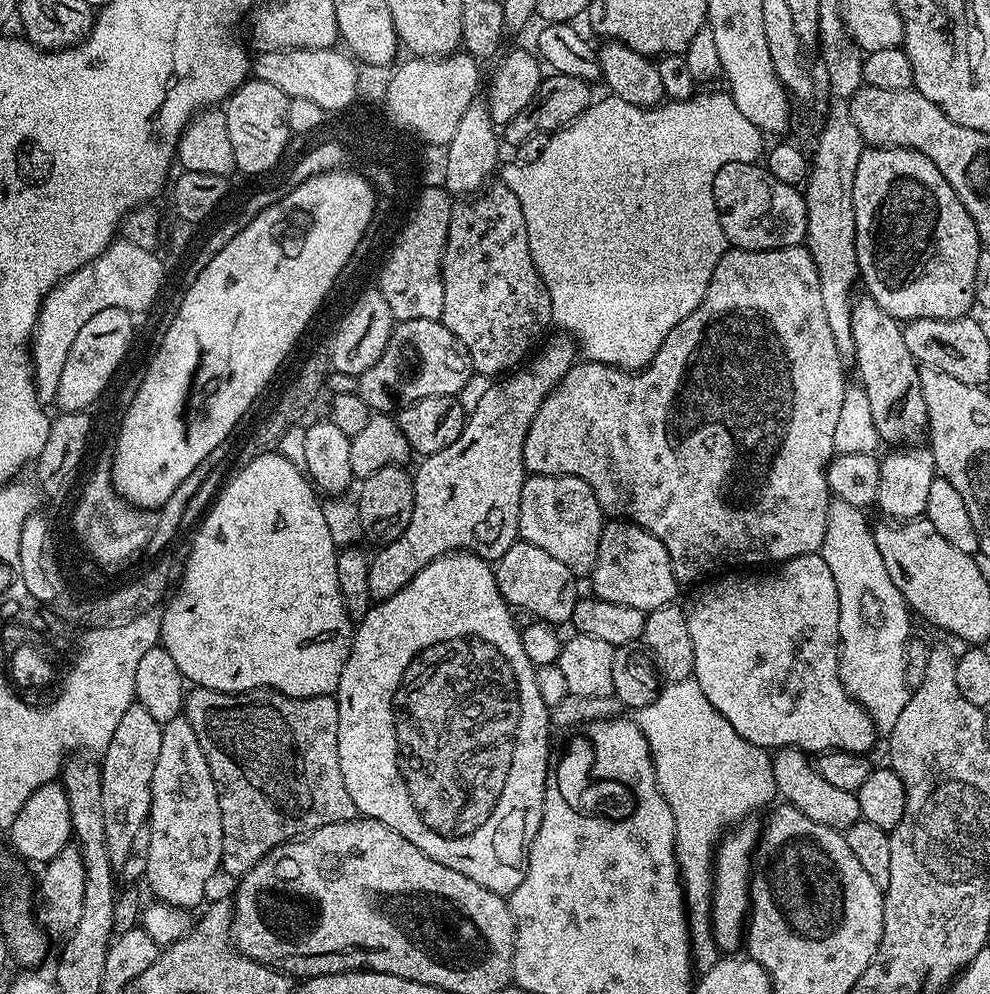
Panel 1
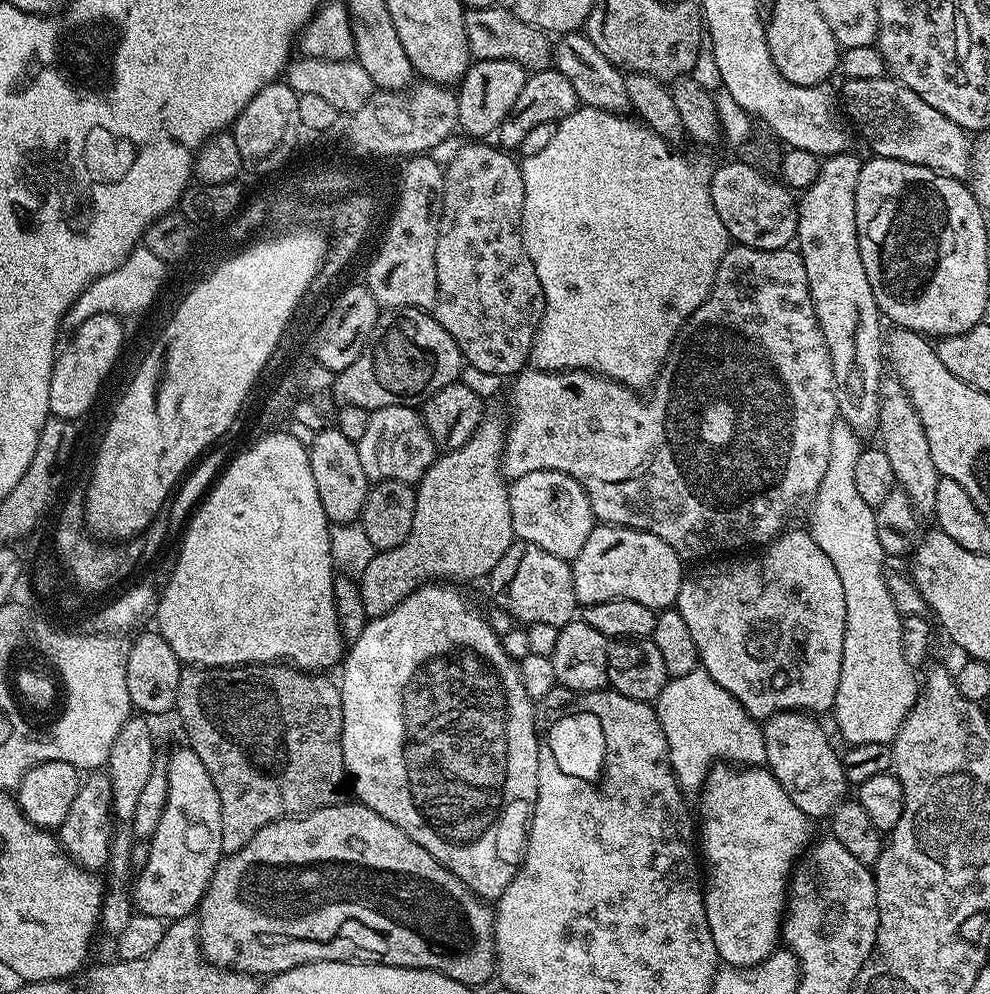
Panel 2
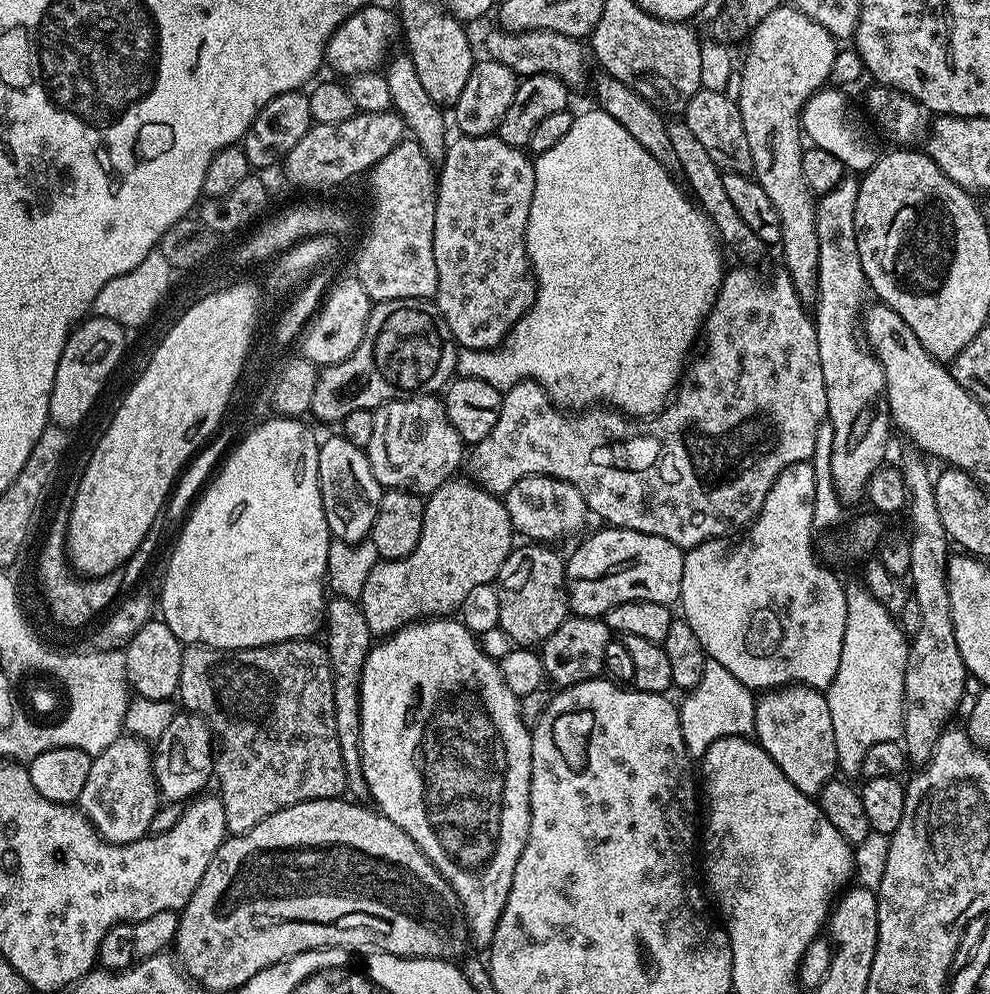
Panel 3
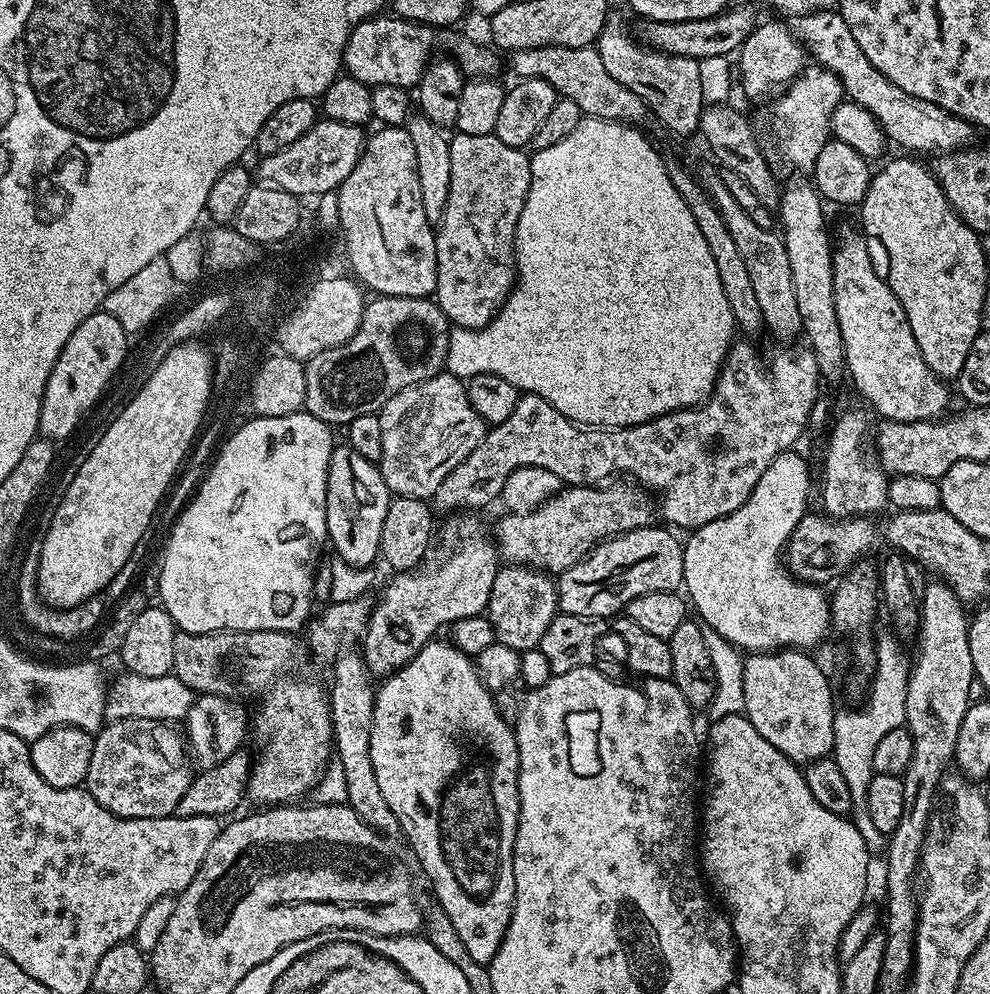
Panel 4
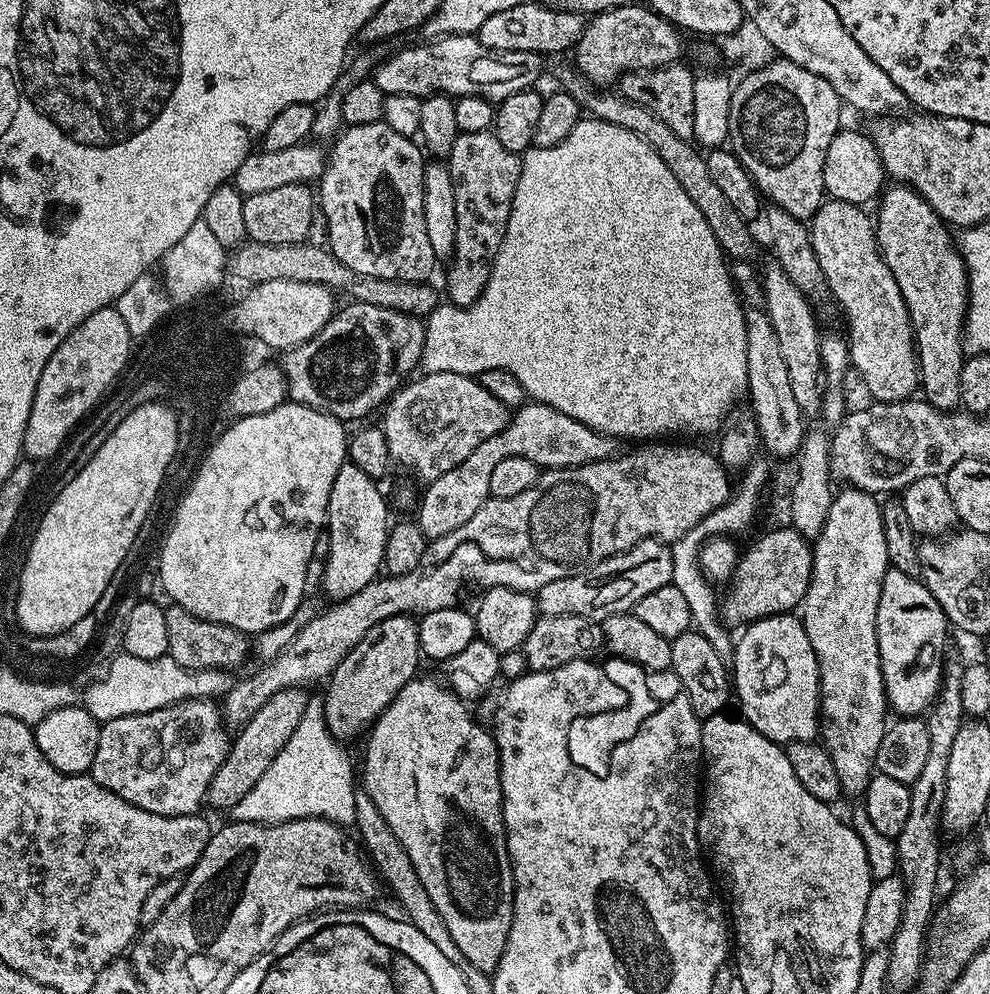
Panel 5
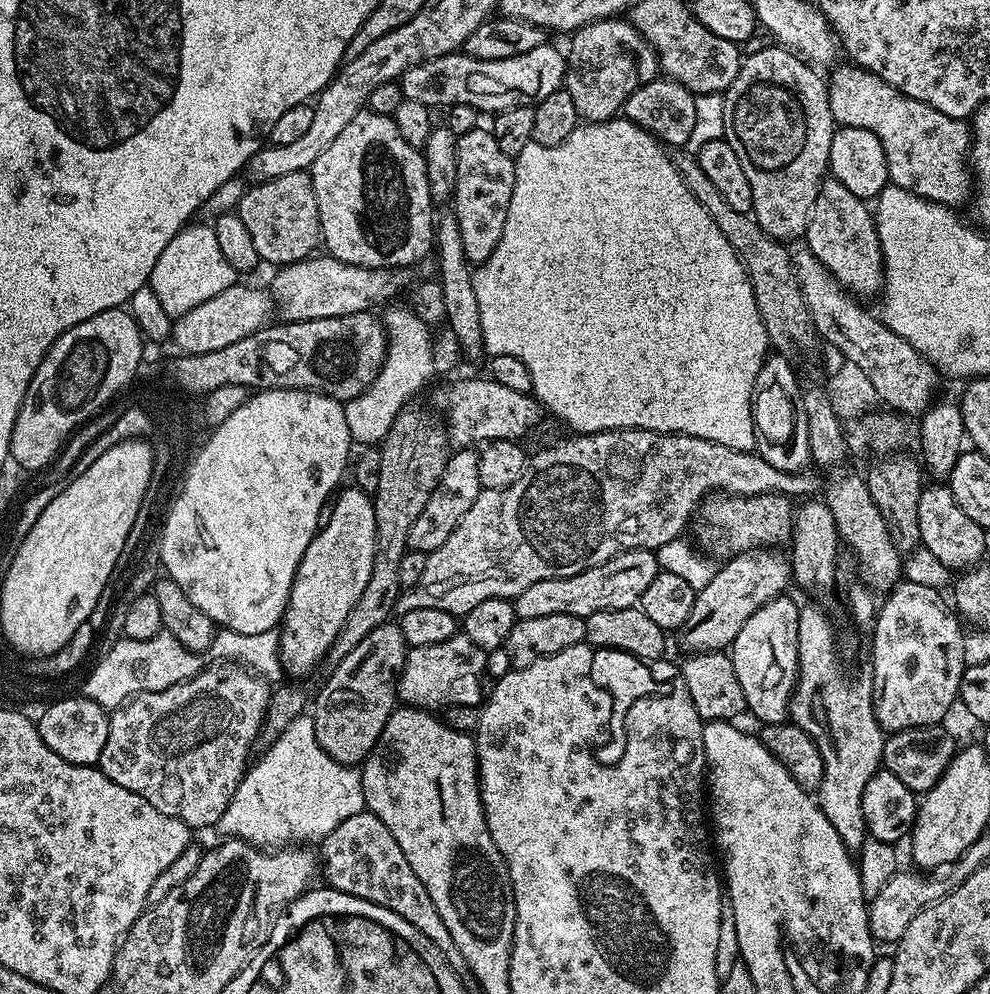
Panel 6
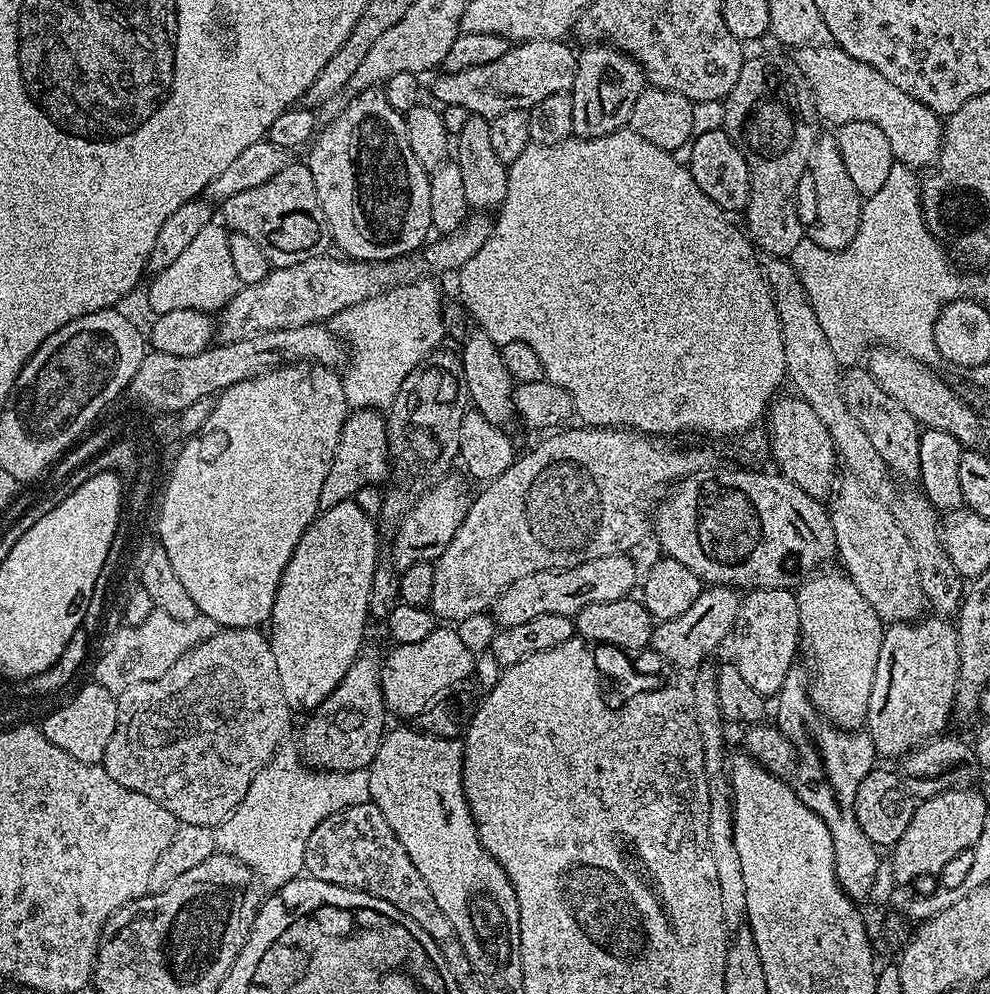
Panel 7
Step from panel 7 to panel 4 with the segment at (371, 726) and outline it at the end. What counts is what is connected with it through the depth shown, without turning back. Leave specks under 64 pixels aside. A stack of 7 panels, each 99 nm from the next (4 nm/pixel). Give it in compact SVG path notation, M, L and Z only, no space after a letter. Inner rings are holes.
M475 515L465 516L468 517L456 524L456 549L445 560L393 575L391 577L393 580L389 582L384 597L378 602L375 601L368 620L368 628L362 637L362 645L364 644L362 655L373 677L383 678L398 671L402 666L406 666L406 662L410 662L410 658L414 658L414 654L418 654L422 646L426 646L434 639L439 633L436 632L439 628L445 629L460 619L479 616L487 609L490 602L490 590L494 586L494 578L498 571L498 563L496 564L498 549L489 537L487 540L480 533L480 524L472 517Z

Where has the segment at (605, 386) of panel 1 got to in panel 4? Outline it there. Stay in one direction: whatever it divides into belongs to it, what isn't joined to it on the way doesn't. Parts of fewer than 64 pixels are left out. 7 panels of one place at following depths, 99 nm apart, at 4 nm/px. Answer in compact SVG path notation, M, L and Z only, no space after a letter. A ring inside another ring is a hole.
M744 342L748 344L733 343L728 350L728 357L724 359L724 364L720 368L720 373L716 379L716 385L712 388L712 394L704 401L703 404L695 408L682 408L679 412L667 412L665 416L659 416L656 420L651 420L645 424L635 424L633 428L613 428L611 430L601 430L599 428L589 428L573 424L571 420L567 420L562 414L558 414L558 410L554 410L554 406L550 406L550 402L546 402L542 398L531 394L521 395L518 406L514 406L514 414L510 414L510 418L506 418L506 422L489 427L484 433L482 442L478 446L474 446L474 450L470 450L470 454L462 462L458 462L458 466L454 466L454 470L450 470L450 474L446 474L442 478L442 486L438 486L434 497L434 504L437 509L441 508L444 512L456 512L459 508L468 508L464 510L476 510L472 508L484 508L487 504L497 503L502 494L502 486L506 484L506 478L518 468L545 468L550 470L550 474L554 474L568 486L596 486L601 482L607 481L615 472L629 472L629 477L635 478L645 489L651 490L653 493L660 492L660 504L658 500L658 512L664 515L663 523L676 528L688 528L687 530L695 530L706 526L706 522L714 522L714 518L722 518L726 514L730 514L734 510L738 510L738 506L742 506L742 502L746 502L746 498L750 498L750 494L754 490L754 486L758 486L758 478L762 478L766 466L770 466L770 462L774 462L774 458L778 458L778 454L789 451L793 447L792 444L804 432L804 427L809 427L812 419L812 407L816 404L818 397L821 395L822 381L820 371L816 365L816 355L807 347L792 348L789 352L780 352L772 361L769 362L768 368L760 361L760 356L756 353L755 343Z

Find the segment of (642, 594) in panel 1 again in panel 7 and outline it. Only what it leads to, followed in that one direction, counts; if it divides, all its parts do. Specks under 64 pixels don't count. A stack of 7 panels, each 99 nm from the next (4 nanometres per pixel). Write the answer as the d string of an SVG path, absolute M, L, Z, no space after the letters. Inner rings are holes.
M628 554L607 556L582 562L573 568L560 568L557 572L526 574L526 578L518 578L518 582L502 590L496 603L491 605L490 615L499 627L505 628L530 622L542 614L575 617L576 612L582 610L582 606L590 606L590 602L614 602L631 597L638 584L638 572L636 576L636 564L632 558Z

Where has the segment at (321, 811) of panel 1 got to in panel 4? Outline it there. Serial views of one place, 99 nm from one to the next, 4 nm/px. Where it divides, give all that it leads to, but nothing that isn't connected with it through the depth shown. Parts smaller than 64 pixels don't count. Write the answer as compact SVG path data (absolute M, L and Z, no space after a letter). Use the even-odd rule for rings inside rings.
M258 630L257 632L211 632L210 634L190 634L189 632L182 632L177 631L176 637L174 638L174 666L172 667L172 672L174 675L177 676L182 682L186 682L186 686L190 686L192 688L193 693L196 694L203 694L205 696L226 696L229 698L239 698L241 701L248 702L248 699L251 698L251 696L264 696L264 701L260 704L260 713L255 713L254 716L254 736L256 732L256 744L260 749L257 750L257 752L254 752L254 763L251 765L251 776L249 778L248 782L248 790L247 790L247 799L249 801L253 800L253 805L256 806L284 806L287 805L289 802L296 802L301 799L300 796L303 794L303 792L311 793L313 789L315 789L316 784L318 781L320 781L320 777L323 776L325 768L328 767L330 761L333 759L334 756L334 745L332 742L332 719L330 718L330 706L328 705L328 692L326 691L325 685L324 688L322 685L319 684L316 680L307 680L304 676L292 676L292 671L295 670L296 667L300 664L300 648L302 652L302 644L300 641L300 644L298 641L296 641L297 637L293 635L293 633L290 632L275 632L274 630Z

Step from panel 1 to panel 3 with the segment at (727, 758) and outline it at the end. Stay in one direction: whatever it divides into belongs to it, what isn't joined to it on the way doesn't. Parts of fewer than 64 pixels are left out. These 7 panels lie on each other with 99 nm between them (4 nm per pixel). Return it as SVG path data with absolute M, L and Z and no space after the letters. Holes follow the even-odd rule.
M705 659L702 682L687 693L684 701L679 701L682 738L693 758L703 757L704 751L718 738L727 736L751 737L756 730L757 697L753 689L747 688L722 662Z

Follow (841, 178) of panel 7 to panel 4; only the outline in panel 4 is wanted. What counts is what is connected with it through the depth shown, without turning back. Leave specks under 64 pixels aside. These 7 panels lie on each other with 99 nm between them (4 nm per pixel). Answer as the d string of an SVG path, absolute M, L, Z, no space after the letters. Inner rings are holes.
M856 232L837 239L832 254L834 310L842 330L847 375L850 380L852 376L853 386L872 403L871 411L884 420L918 422L943 417L949 411L949 385L926 366L902 302L890 290L887 279L876 273L869 241Z

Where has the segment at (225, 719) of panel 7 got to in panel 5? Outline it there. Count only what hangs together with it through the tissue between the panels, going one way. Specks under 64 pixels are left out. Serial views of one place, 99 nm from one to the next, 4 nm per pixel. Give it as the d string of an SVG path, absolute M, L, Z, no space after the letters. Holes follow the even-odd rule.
M212 698L183 700L162 710L105 720L100 729L98 754L94 754L90 774L103 788L118 794L118 798L126 798L126 802L142 810L163 816L195 816L201 811L200 807L205 807L211 779L227 756L230 745L227 730L221 705Z

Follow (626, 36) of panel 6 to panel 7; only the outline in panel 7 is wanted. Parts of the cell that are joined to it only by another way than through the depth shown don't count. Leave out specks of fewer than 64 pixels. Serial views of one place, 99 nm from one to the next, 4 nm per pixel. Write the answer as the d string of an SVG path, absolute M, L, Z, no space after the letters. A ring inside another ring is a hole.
M603 42L593 43L585 48L588 49L576 56L571 90L574 102L572 135L581 140L593 140L627 125L634 110L634 102L638 102L638 94L644 92L646 81L640 63L620 49Z

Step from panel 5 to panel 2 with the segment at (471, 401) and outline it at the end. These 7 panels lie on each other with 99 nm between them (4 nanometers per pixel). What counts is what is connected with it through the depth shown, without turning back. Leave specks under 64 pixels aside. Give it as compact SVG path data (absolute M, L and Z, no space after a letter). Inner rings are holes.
M395 404L375 409L366 422L366 434L355 441L358 459L369 481L400 480L404 484L418 482L438 455L438 445L428 433L424 417L415 407Z

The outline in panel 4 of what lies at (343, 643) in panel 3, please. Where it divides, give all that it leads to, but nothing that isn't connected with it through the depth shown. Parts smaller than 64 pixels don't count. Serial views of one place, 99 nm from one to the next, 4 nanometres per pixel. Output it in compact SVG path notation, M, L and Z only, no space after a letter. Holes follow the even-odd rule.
M356 650L341 652L331 665L330 671L332 688L330 684L328 705L332 719L334 760L342 766L342 774L346 774L347 805L354 810L354 814L358 814L358 818L362 818L362 822L366 822L366 826L383 832L389 838L395 837L400 832L400 823L398 818L394 818L394 810L390 810L382 789L378 786L378 778L374 774L374 761L370 758L370 730L374 726L376 705L373 679L363 655Z

